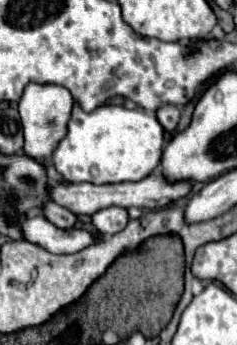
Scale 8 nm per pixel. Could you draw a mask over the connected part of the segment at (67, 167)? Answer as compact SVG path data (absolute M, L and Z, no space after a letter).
M103 105L91 113L81 111L81 107L73 107L67 129L67 135L53 153L53 165L69 183L89 181L105 185L141 181L161 163L165 131L153 113L115 105Z

